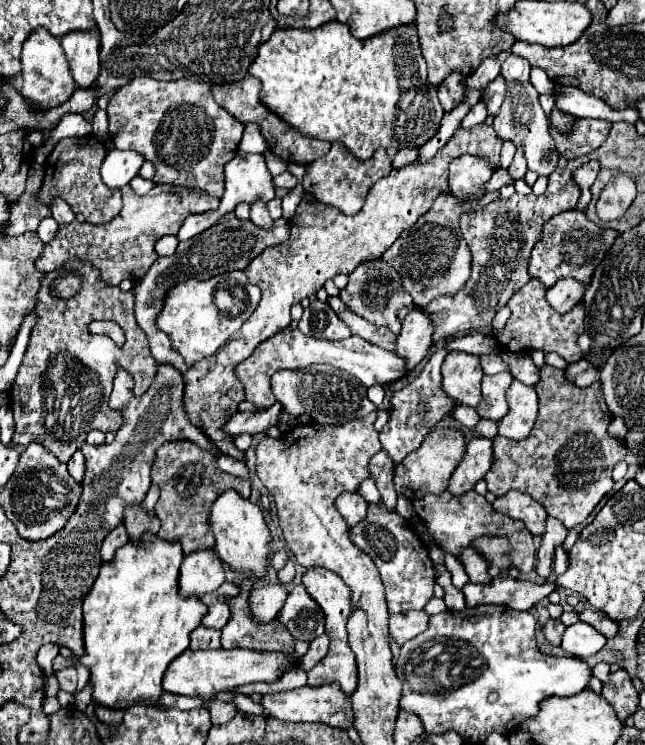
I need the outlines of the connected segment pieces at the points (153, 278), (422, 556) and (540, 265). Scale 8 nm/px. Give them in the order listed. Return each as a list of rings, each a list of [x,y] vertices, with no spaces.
[[[229,219],[225,223],[217,223],[217,225],[209,227],[207,231],[203,231],[201,235],[197,235],[197,237],[185,241],[185,243],[179,243],[179,247],[173,255],[159,257],[151,265],[147,275],[143,279],[139,279],[133,287],[133,293],[135,293],[135,319],[137,319],[139,327],[145,331],[145,335],[149,339],[151,355],[157,359],[157,363],[171,365],[181,373],[187,371],[187,365],[183,363],[183,357],[171,347],[169,337],[155,327],[155,315],[161,311],[165,293],[173,285],[177,285],[181,281],[187,281],[191,277],[211,279],[215,275],[223,275],[223,273],[229,273],[229,271],[235,271],[235,269],[243,271],[261,251],[265,251],[267,247],[273,247],[273,245],[279,245],[287,239],[289,239],[289,223],[285,219],[277,219],[271,225],[271,229],[255,227],[255,223],[251,223],[251,219]]]
[[[369,503],[367,517],[349,529],[349,537],[375,561],[385,585],[389,613],[423,609],[423,605],[433,597],[435,569],[429,557],[429,549],[411,529],[407,519],[403,519],[397,511],[389,511],[385,503]]]
[[[591,191],[581,193],[575,209],[553,215],[551,219],[547,219],[547,223],[543,223],[541,237],[533,245],[527,269],[533,279],[539,279],[545,285],[545,289],[553,287],[563,277],[573,277],[573,279],[589,285],[595,265],[601,263],[607,249],[613,245],[613,239],[617,237],[617,231],[601,229],[599,225],[595,225],[587,219],[587,215],[585,215],[587,201],[591,201]]]

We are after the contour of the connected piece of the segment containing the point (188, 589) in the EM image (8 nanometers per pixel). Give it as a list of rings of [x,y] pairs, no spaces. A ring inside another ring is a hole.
[[[195,551],[187,555],[179,571],[179,595],[201,597],[215,591],[225,581],[221,559],[213,551]]]

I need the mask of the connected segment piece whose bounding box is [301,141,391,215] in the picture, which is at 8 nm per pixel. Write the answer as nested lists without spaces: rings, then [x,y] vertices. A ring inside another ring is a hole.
[[[335,141],[335,143],[331,143],[331,149],[329,149],[327,155],[323,155],[321,159],[305,165],[305,169],[307,171],[305,171],[305,177],[303,177],[301,185],[305,187],[307,193],[311,193],[323,205],[335,207],[345,215],[355,215],[363,207],[367,191],[379,179],[383,179],[391,173],[391,159],[387,157],[385,149],[377,149],[371,159],[359,161],[343,147],[343,143]]]

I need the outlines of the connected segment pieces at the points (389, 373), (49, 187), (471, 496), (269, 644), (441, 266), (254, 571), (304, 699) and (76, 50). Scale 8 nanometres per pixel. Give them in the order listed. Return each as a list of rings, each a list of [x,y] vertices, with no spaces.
[[[291,327],[279,331],[271,339],[263,341],[251,353],[251,357],[247,357],[243,363],[235,365],[235,377],[239,379],[239,383],[243,383],[245,399],[253,405],[257,405],[259,409],[267,409],[276,402],[269,381],[271,375],[281,369],[305,369],[313,363],[327,363],[331,367],[343,369],[343,371],[351,373],[353,377],[357,377],[365,387],[375,385],[375,383],[383,385],[383,383],[405,377],[405,359],[399,359],[395,353],[371,345],[371,343],[363,341],[361,337],[351,335],[349,339],[343,339],[343,341],[321,341],[321,339],[307,337],[299,329],[291,329]]]
[[[95,135],[61,139],[47,157],[45,179],[37,195],[39,203],[51,207],[55,199],[65,199],[73,209],[73,213],[81,213],[87,219],[87,223],[99,225],[111,221],[121,211],[121,191],[111,189],[101,181],[99,169],[105,155],[107,155],[105,143],[99,141]]]
[[[443,491],[439,495],[425,495],[423,499],[415,501],[415,511],[417,515],[427,523],[429,533],[439,541],[443,549],[449,553],[457,555],[463,547],[471,545],[471,539],[477,539],[485,533],[497,533],[497,535],[507,535],[513,545],[513,565],[519,571],[531,571],[535,567],[535,543],[533,535],[527,531],[525,523],[519,519],[511,519],[503,513],[497,513],[491,503],[487,503],[485,497],[481,497],[475,491],[469,491],[461,497],[453,497],[449,491]]]
[[[243,579],[243,583],[239,585],[239,595],[235,595],[235,599],[229,601],[231,619],[223,627],[221,647],[223,649],[245,647],[245,649],[253,649],[253,651],[281,651],[281,653],[289,653],[291,663],[297,665],[299,657],[307,653],[309,643],[299,643],[297,639],[293,639],[293,635],[287,631],[287,627],[283,627],[283,623],[279,623],[279,619],[273,619],[271,623],[255,623],[255,619],[251,619],[251,609],[247,607],[247,599],[249,599],[249,593],[253,587],[255,587],[253,579]]]
[[[451,193],[439,195],[431,209],[419,217],[419,221],[403,231],[397,241],[383,253],[385,263],[391,263],[403,279],[405,291],[413,297],[417,307],[427,307],[441,295],[455,295],[471,275],[471,253],[459,231],[459,215],[465,211],[477,211],[483,207],[483,199],[471,203],[459,203]]]
[[[227,489],[211,505],[209,527],[215,535],[215,551],[235,571],[251,573],[255,579],[261,579],[267,573],[267,557],[271,553],[271,535],[265,525],[263,511],[259,509],[257,503],[243,499],[233,489]]]
[[[335,683],[319,685],[319,687],[307,685],[307,687],[301,687],[301,689],[263,695],[261,707],[263,707],[263,713],[267,717],[275,717],[279,721],[293,721],[293,723],[321,721],[321,723],[327,723],[329,727],[339,727],[339,729],[349,729],[353,725],[351,699]]]
[[[73,31],[61,37],[71,75],[79,87],[89,89],[99,75],[99,31]]]

